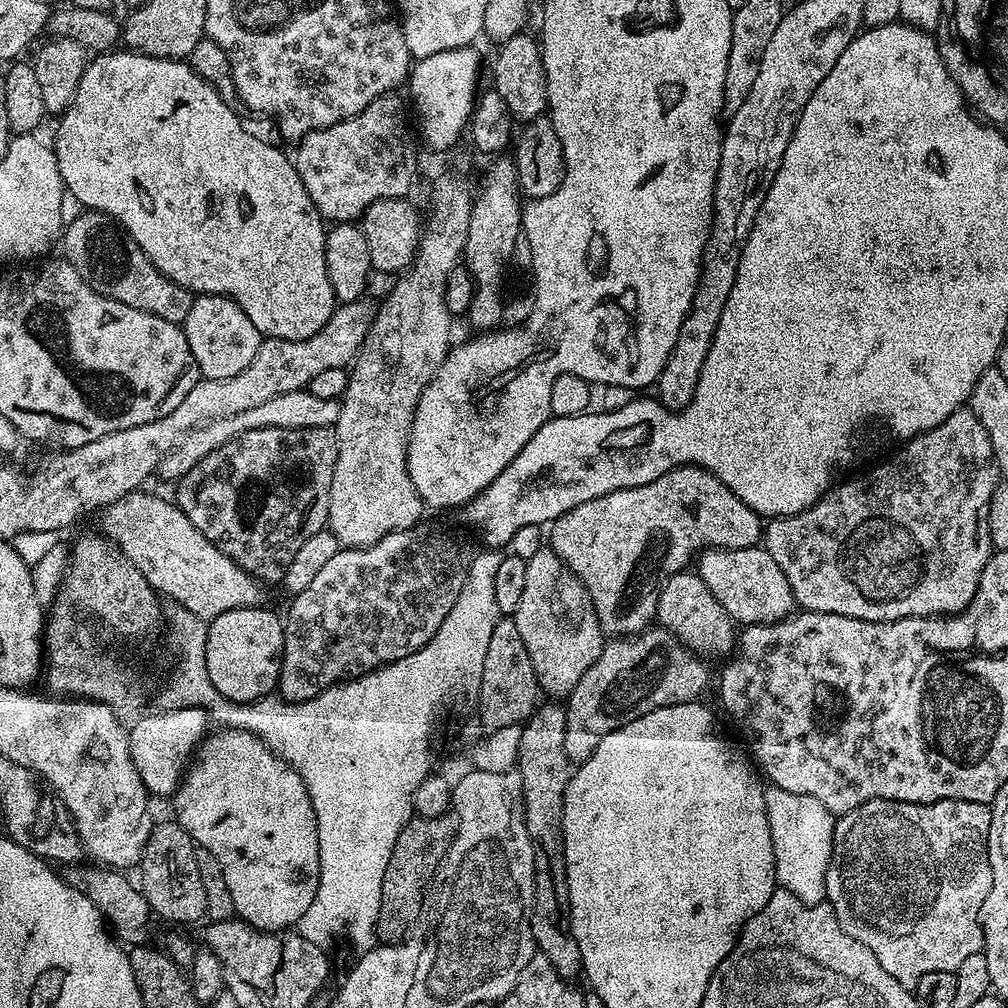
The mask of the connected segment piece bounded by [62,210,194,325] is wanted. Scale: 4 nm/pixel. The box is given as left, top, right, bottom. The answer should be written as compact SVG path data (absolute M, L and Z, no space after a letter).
M81 211L80 216L63 229L63 244L63 259L72 264L74 270L78 270L78 274L82 274L82 278L98 294L179 325L183 325L186 314L190 314L193 293L159 272L154 262L146 258L144 251L106 213Z

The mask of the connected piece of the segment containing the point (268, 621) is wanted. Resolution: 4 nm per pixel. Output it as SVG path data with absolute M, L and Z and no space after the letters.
M264 607L226 610L226 614L218 614L213 620L207 621L208 633L204 653L210 682L214 682L218 694L234 701L235 704L251 704L253 700L271 696L277 691L280 682L280 667L284 653L284 620Z

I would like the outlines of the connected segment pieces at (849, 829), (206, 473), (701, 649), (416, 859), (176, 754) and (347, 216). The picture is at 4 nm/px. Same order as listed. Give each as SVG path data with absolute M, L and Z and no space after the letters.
M871 800L837 819L832 857L826 870L827 903L838 918L838 926L850 938L862 942L866 950L874 950L882 970L903 988L915 989L922 974L956 973L970 954L982 951L980 911L992 885L988 857L991 821L989 805L965 800L939 800L933 804Z
M262 428L242 433L220 449L206 454L175 485L174 503L202 530L226 558L265 585L279 585L294 554L314 534L325 531L328 522L330 482L338 462L336 434L329 428L286 429Z
M692 570L675 572L660 585L655 619L659 627L674 633L685 648L701 658L731 657L738 644L737 625L730 618L730 614L726 614L722 602L718 602L714 594L710 594L706 582L702 582L702 578Z
M451 815L438 818L416 816L405 824L402 834L398 834L398 842L394 842L394 850L390 850L390 862L386 862L386 874L382 874L382 902L376 919L376 938L381 945L401 943L411 932L412 925L420 916L420 908L424 904L432 876L438 870L442 858L450 850L455 836L456 822Z
M179 708L169 712L156 710L153 713L153 716L144 716L128 728L128 745L134 766L149 793L153 797L171 797L180 787L196 749L209 735L210 717L203 708Z
M389 94L374 98L354 118L306 134L295 145L294 163L310 202L325 221L346 224L359 221L374 202L409 195L416 180L415 139L403 98Z

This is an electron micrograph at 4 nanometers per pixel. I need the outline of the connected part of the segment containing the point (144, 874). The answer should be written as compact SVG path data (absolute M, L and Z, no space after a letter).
M157 823L146 844L144 856L138 865L139 887L142 889L153 913L164 920L173 920L173 925L192 924L206 917L206 890L198 874L197 843L181 824Z

